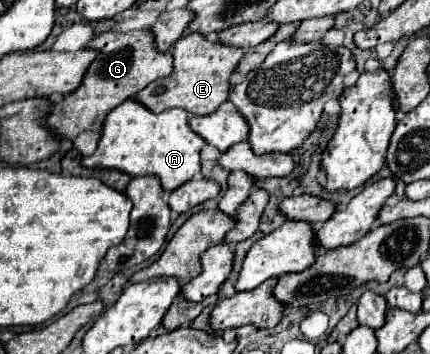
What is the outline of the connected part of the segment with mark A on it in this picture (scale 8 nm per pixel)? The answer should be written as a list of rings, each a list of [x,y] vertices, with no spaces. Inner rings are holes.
[[[134,98],[116,106],[104,122],[98,148],[90,156],[82,156],[86,168],[110,168],[130,176],[158,176],[164,192],[172,192],[200,172],[200,150],[204,140],[188,126],[188,112],[174,108],[160,114],[150,112]]]

